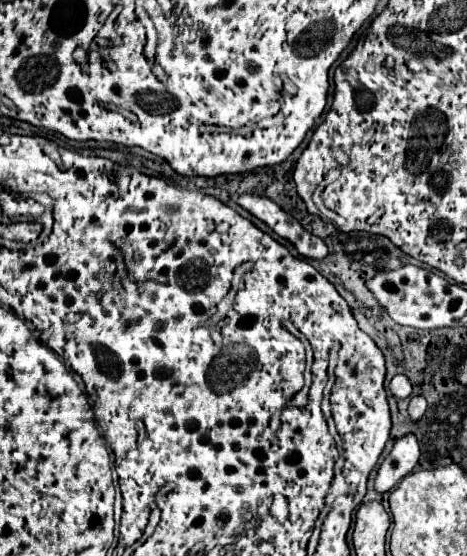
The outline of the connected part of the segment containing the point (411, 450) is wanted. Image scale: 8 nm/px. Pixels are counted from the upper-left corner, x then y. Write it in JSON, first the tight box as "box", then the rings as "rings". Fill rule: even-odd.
{"box":[376,435,420,491],"rings":[[[406,435],[393,446],[389,455],[382,461],[376,475],[376,491],[392,491],[406,475],[410,475],[419,462],[420,446],[414,435]]]}

